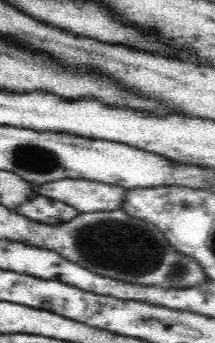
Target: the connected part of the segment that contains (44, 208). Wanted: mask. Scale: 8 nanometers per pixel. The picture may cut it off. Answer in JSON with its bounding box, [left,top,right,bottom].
[16,196,78,225]

